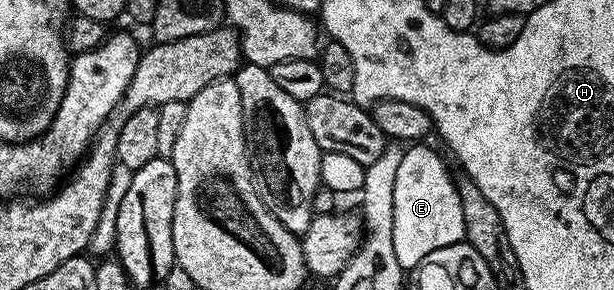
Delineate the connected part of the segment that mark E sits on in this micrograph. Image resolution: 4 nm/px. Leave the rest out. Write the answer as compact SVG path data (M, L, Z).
M427 144L408 145L401 156L393 189L393 247L399 265L404 272L414 271L429 252L449 248L466 237L459 187L456 179L451 179L442 156Z

